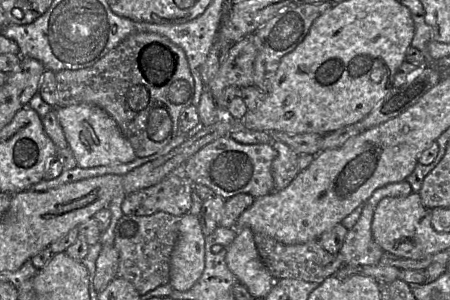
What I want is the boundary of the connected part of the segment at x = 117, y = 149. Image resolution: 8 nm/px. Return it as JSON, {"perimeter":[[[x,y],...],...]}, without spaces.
{"perimeter":[[[82,103],[56,107],[55,112],[64,131],[68,147],[79,167],[117,165],[132,162],[137,158],[131,143],[123,135],[116,121],[100,107]]]}

